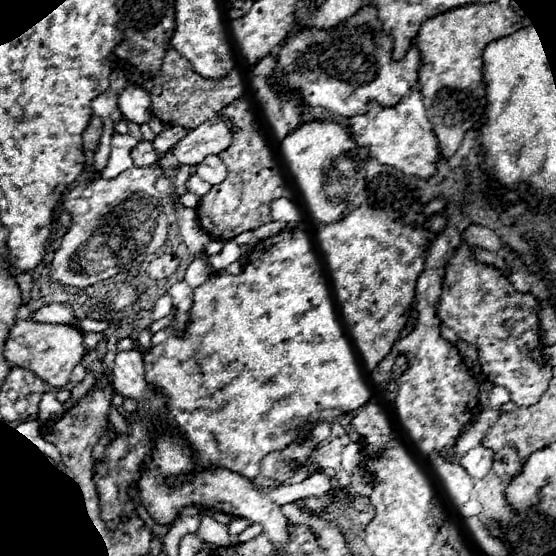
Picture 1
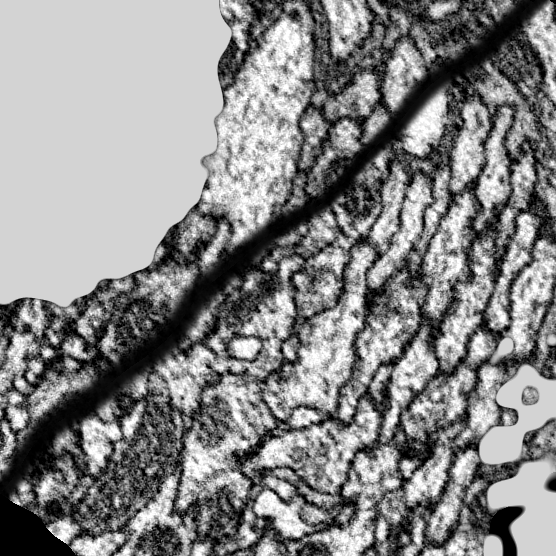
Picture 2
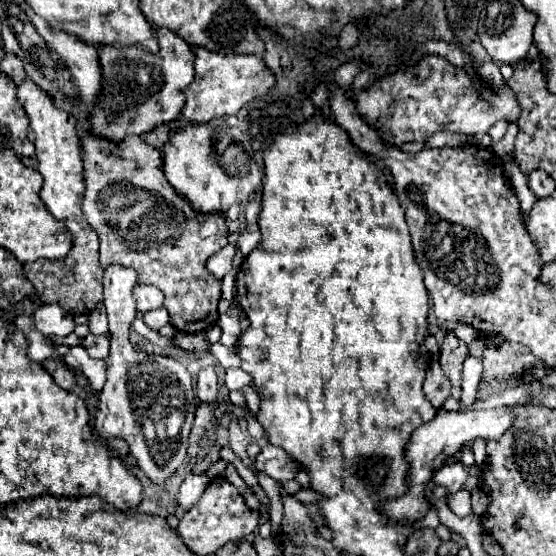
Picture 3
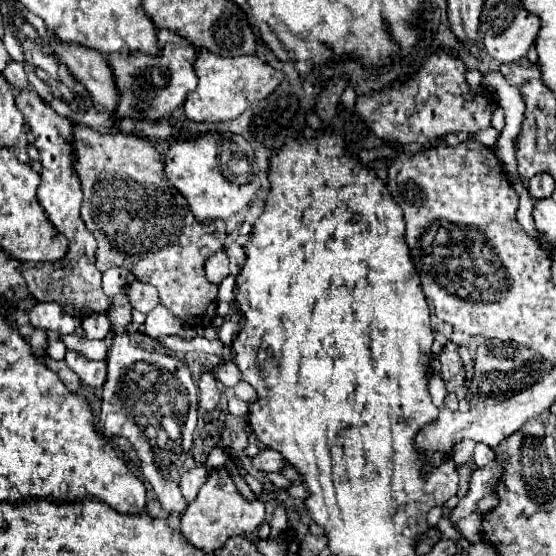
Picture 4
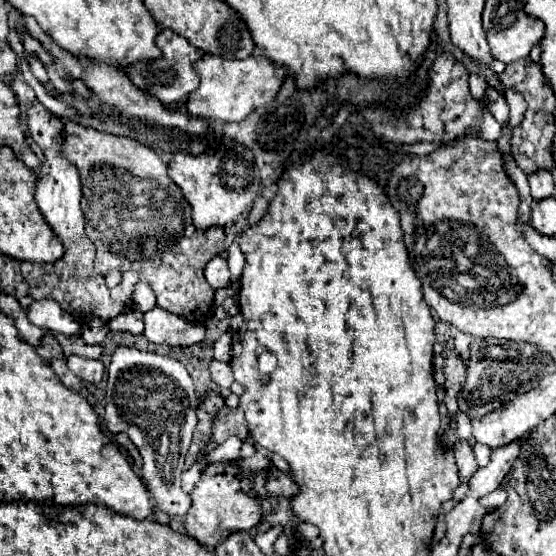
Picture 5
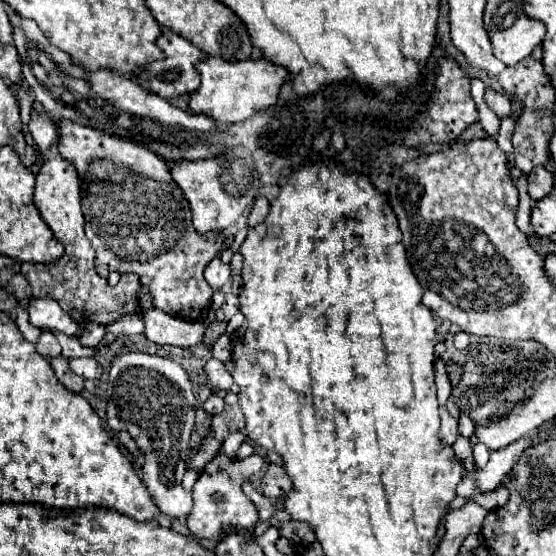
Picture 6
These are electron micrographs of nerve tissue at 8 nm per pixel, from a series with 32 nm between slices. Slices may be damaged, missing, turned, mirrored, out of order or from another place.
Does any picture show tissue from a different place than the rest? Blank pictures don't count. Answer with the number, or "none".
2

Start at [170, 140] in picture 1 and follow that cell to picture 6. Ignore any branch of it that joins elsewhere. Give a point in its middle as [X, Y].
[93, 335]

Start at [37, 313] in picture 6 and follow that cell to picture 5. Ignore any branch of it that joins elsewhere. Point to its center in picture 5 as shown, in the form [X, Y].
[45, 313]

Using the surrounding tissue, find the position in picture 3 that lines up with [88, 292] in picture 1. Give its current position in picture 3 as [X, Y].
[189, 457]

